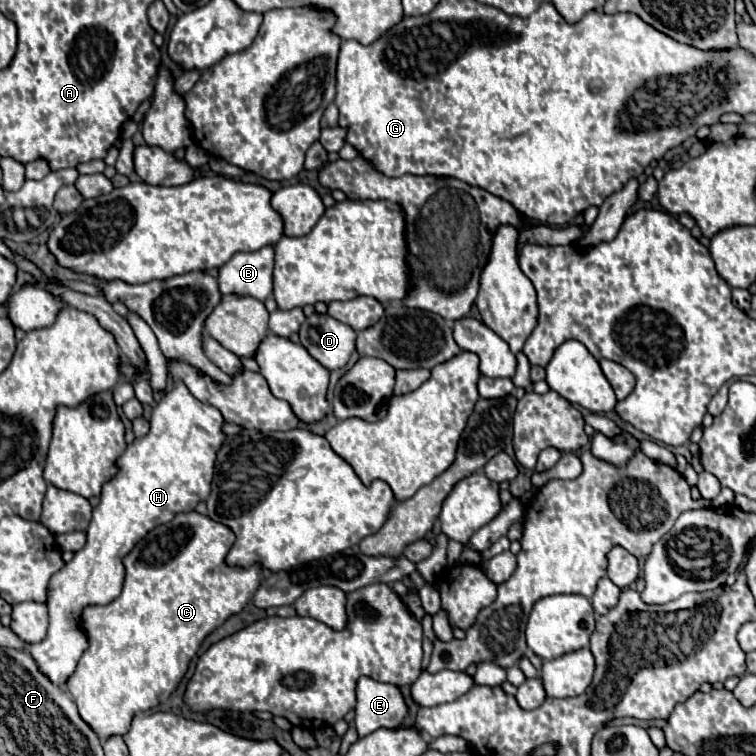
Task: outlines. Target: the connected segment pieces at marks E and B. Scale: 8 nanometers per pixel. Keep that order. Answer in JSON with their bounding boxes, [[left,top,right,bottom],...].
[[355,677,409,737],[219,245,275,301]]

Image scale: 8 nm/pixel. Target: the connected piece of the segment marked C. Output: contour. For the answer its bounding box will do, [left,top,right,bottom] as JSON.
[65,511,261,741]

